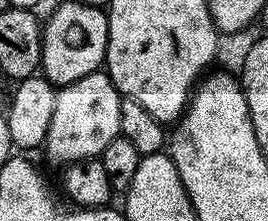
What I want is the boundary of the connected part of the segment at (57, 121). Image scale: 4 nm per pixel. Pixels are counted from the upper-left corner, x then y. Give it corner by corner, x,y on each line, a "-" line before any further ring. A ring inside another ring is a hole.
101,70
87,74
87,78
79,78
79,82
64,85
55,98
55,115
47,130
43,152
58,166
100,157
107,142
115,139
121,131
119,110
122,99
109,75

